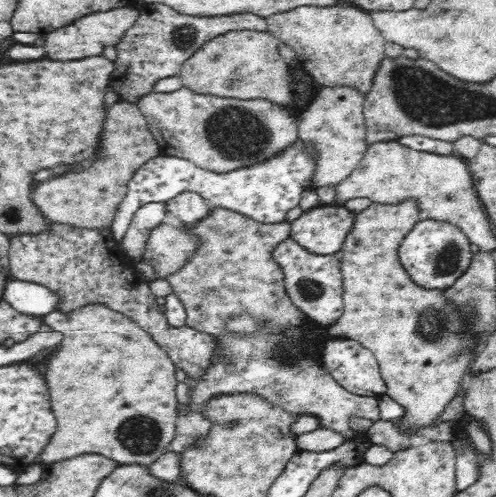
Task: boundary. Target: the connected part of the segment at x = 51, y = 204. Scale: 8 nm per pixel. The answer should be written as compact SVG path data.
M116 101L112 107L108 107L106 113L98 159L90 161L86 167L76 167L72 175L40 181L32 191L32 203L48 223L68 223L86 229L110 229L120 203L128 195L128 181L132 173L142 163L158 157L160 153L162 149L150 133L140 107L128 101Z

